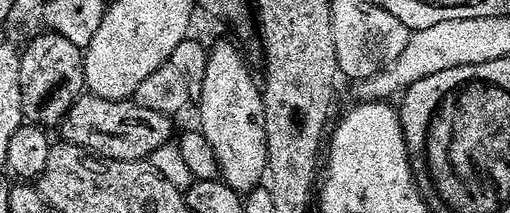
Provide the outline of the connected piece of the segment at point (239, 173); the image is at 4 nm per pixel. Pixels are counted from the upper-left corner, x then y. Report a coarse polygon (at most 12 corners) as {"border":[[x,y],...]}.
{"border":[[208,48],[198,131],[238,193],[268,171],[261,85],[244,56]]}

